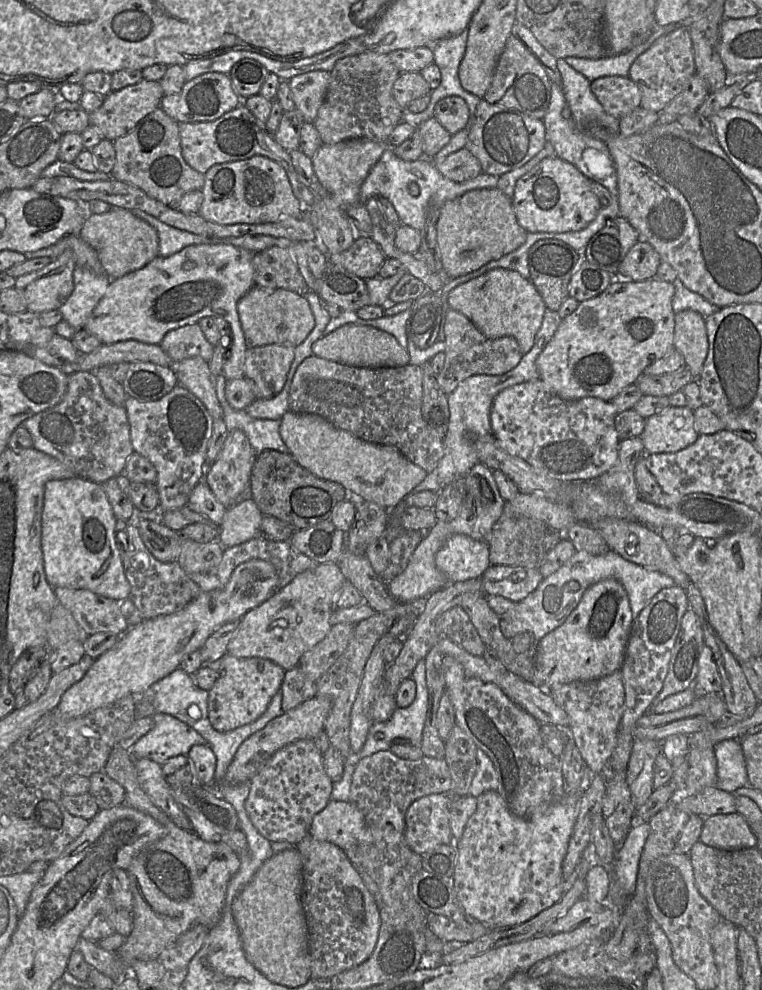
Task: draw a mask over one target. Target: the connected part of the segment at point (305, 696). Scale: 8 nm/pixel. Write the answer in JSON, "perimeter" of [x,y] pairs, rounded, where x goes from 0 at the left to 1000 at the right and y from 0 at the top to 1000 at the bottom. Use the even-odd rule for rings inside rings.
{"perimeter":[[[388,673],[375,678],[367,697],[370,717],[377,719],[411,706],[416,702],[416,689],[408,688],[394,674]]]}

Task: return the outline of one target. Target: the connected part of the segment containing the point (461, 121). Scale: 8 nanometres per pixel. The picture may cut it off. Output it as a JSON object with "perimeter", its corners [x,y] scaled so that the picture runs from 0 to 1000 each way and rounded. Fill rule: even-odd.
{"perimeter":[[[589,97],[572,105],[568,118],[596,136],[612,128],[615,122],[615,109],[605,98]]]}

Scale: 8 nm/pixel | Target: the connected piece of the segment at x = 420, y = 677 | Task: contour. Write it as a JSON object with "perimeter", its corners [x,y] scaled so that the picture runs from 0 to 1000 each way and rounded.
{"perimeter":[[[556,668],[545,673],[539,685],[546,690],[546,703],[542,710],[533,715],[521,715],[514,724],[505,729],[491,729],[484,736],[482,746],[475,757],[467,762],[458,762],[454,771],[469,772],[474,767],[487,764],[499,759],[510,759],[517,747],[533,748],[543,754],[551,755],[554,741],[562,717],[562,696],[559,690],[559,675]]]}

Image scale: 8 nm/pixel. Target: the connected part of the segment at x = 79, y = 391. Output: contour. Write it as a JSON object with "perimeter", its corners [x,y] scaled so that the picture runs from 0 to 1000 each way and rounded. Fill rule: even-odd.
{"perimeter":[[[100,376],[89,380],[89,390],[81,404],[42,421],[29,429],[43,440],[43,452],[55,456],[92,473],[101,482],[135,489],[163,478],[165,467],[176,458],[171,442],[171,429],[163,410],[147,408],[134,395],[123,376]]]}

